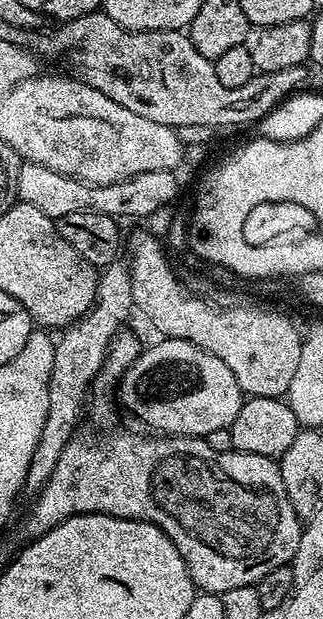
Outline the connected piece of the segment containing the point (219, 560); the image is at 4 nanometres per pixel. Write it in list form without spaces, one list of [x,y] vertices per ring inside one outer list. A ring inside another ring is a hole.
[[[95,397],[91,401],[93,410],[87,413],[90,433],[82,432],[72,437],[63,455],[59,455],[51,479],[47,479],[40,493],[32,498],[33,506],[21,521],[21,533],[29,537],[25,539],[42,537],[47,531],[59,527],[59,523],[88,513],[146,521],[162,529],[167,539],[175,543],[179,555],[183,555],[187,563],[194,586],[200,592],[218,595],[235,587],[256,585],[263,575],[275,571],[275,567],[292,562],[299,547],[303,522],[295,507],[291,507],[291,499],[287,499],[281,467],[274,458],[236,451],[211,451],[200,437],[149,435],[153,437],[137,446],[131,434],[117,429],[112,403],[105,397]],[[117,441],[122,441],[129,449],[113,449]]]

